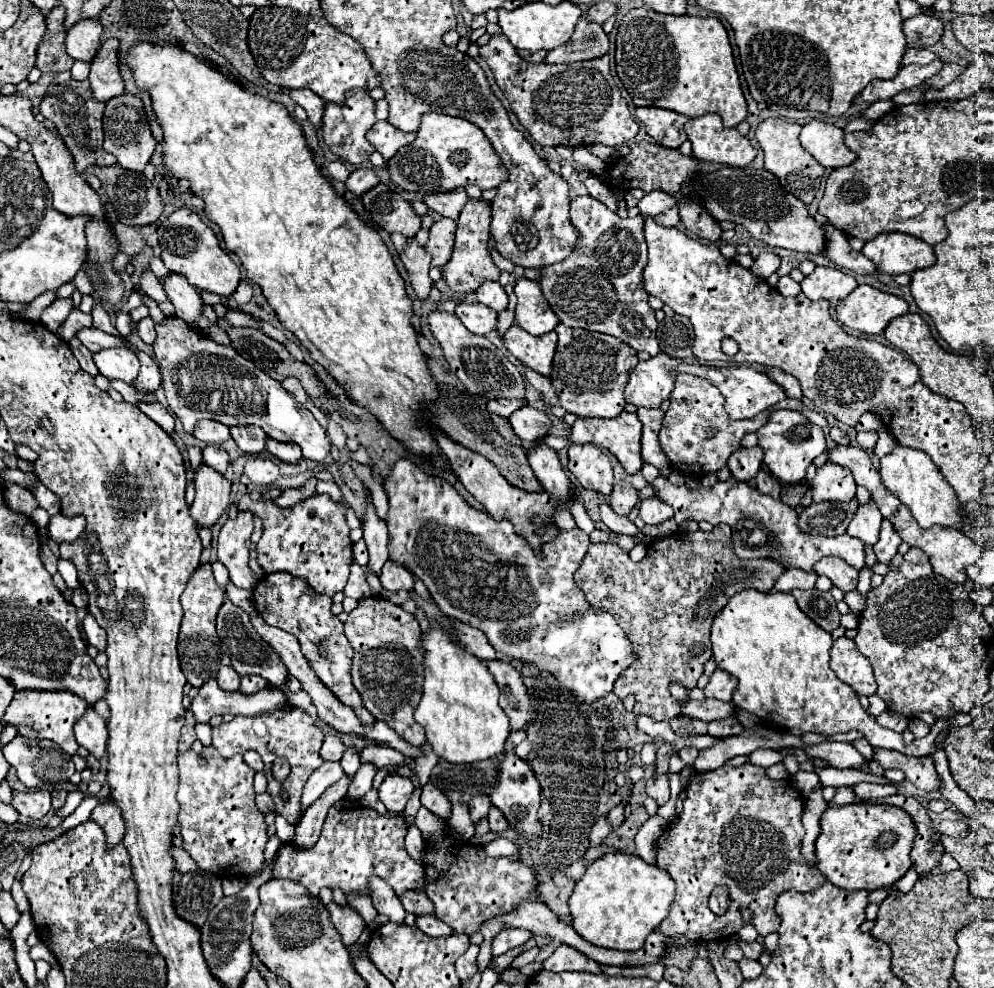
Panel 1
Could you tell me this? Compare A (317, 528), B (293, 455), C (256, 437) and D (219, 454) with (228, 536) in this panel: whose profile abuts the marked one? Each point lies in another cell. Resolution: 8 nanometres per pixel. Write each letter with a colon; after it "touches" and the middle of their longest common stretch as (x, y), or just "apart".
A: touches (245, 511)
B: apart
C: apart
D: apart

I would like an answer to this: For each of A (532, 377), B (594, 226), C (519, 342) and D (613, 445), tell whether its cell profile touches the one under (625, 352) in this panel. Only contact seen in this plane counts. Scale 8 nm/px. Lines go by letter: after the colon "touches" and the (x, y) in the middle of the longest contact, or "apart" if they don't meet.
A: touches (553, 390)
B: touches (602, 333)
C: touches (554, 352)
D: touches (601, 417)

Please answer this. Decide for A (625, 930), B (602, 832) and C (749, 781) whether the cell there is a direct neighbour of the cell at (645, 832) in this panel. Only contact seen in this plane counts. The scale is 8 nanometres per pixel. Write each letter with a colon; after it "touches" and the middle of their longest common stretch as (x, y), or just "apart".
A: touches (643, 859)
B: apart
C: touches (657, 845)

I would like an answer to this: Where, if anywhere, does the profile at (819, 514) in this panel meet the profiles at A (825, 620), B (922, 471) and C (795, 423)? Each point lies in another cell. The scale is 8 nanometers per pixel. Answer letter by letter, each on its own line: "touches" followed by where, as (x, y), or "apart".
A: apart
B: apart
C: apart

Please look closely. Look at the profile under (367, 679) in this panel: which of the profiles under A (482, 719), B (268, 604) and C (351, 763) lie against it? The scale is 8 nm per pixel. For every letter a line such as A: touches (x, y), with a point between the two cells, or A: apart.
A: touches (422, 689)
B: touches (351, 677)
C: apart

